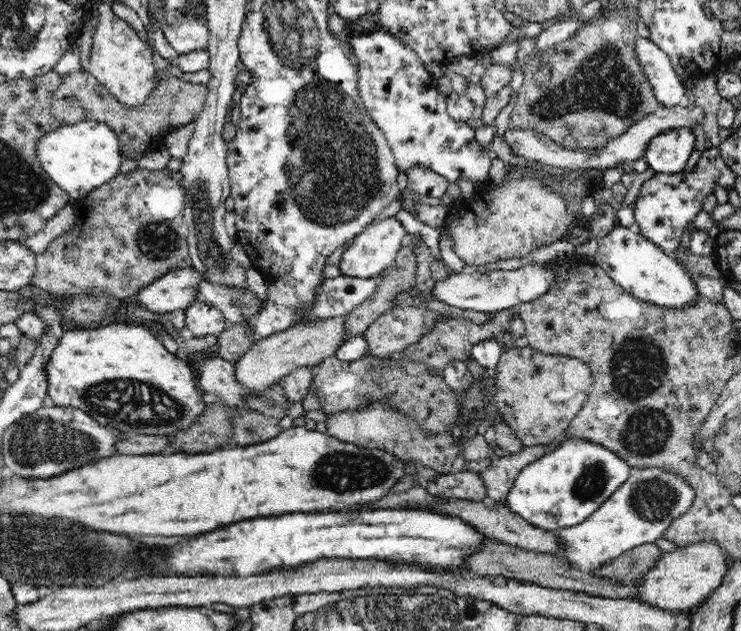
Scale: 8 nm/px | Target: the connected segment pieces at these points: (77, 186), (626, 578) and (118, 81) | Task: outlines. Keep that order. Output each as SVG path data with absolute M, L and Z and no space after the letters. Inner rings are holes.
M82 121L73 125L61 124L37 140L36 154L44 172L59 188L64 189L73 201L84 198L92 190L113 180L121 172L120 165L124 160L116 133L108 125L98 121Z
M648 543L635 549L627 550L618 558L606 561L595 574L602 578L617 580L621 584L636 582L650 569L655 568L663 552L654 543Z
M100 2L92 9L97 14L97 26L89 57L88 72L97 78L108 92L121 103L136 108L144 104L156 86L157 69L152 59L153 52L126 21L116 15L108 3Z

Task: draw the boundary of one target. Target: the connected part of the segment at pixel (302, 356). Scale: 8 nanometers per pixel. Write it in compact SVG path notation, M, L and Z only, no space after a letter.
M345 313L324 319L313 319L312 322L304 321L283 332L259 338L234 362L236 381L240 381L242 387L248 387L258 393L280 382L285 376L290 375L294 368L319 365L324 358L334 356L336 350L346 341L347 318L348 313Z

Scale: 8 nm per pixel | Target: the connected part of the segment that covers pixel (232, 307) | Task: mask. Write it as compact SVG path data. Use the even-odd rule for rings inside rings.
M202 281L197 286L196 301L215 306L229 325L251 322L262 310L260 299L247 288L230 288Z

